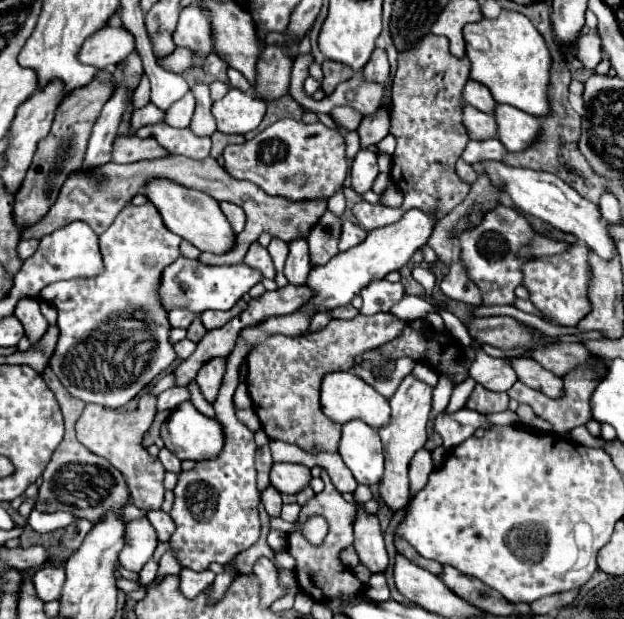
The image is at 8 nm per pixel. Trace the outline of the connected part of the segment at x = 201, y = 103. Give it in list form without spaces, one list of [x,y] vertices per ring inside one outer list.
[[[199,83],[191,89],[195,93],[197,99],[197,109],[195,115],[189,123],[189,129],[197,135],[197,137],[211,137],[215,133],[215,123],[213,123],[213,115],[211,115],[211,97],[209,97],[209,87]]]

